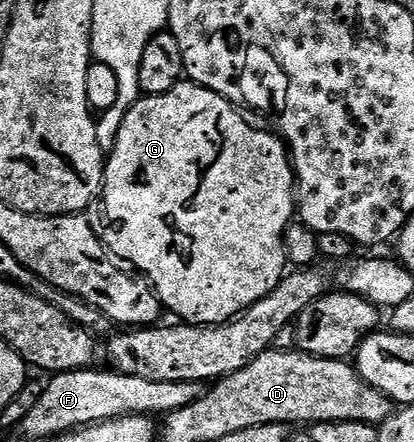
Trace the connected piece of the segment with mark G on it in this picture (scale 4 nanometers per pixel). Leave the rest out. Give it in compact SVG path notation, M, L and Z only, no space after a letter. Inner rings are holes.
M180 82L173 90L169 90L160 96L143 96L137 103L130 105L126 110L128 112L124 114L123 121L119 124L119 133L115 136L115 145L109 148L109 155L106 157L103 165L103 187L101 189L101 204L103 200L103 228L101 224L101 239L103 243L107 245L107 249L111 251L116 258L122 261L124 265L130 266L136 273L146 277L151 287L155 289L155 294L159 297L159 301L162 302L164 309L166 309L170 315L171 312L175 315L172 317L178 318L180 321L188 324L225 324L229 320L234 320L235 317L240 315L244 310L252 308L257 302L261 302L261 298L265 298L265 294L269 294L273 291L274 288L283 281L283 277L289 268L287 255L285 254L283 235L287 227L293 223L297 216L297 181L295 179L293 161L287 151L286 143L284 143L274 131L271 131L272 133L258 132L258 130L242 116L244 113L240 111L236 105L232 104L230 100L226 100L221 94L217 94L213 90L202 88L200 84Z

